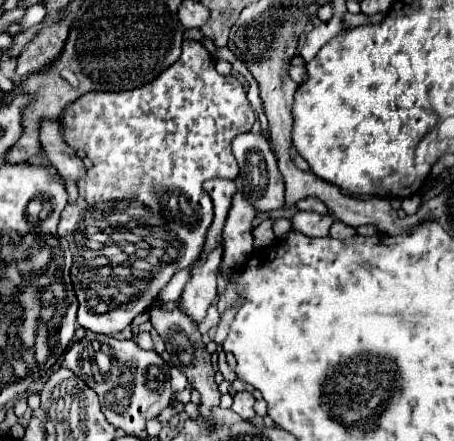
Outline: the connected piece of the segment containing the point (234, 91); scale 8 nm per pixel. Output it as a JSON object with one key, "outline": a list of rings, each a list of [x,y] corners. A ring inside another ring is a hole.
{"outline":[[[184,40],[178,62],[168,66],[168,70],[164,70],[154,82],[122,92],[88,92],[62,112],[64,140],[72,148],[84,148],[93,165],[86,176],[76,182],[78,200],[74,204],[66,204],[60,216],[58,234],[72,242],[72,238],[76,238],[76,226],[80,226],[80,218],[84,218],[84,214],[90,218],[108,218],[108,214],[112,214],[112,226],[120,230],[120,246],[136,246],[136,254],[144,258],[144,282],[140,282],[140,294],[132,294],[124,306],[116,306],[116,310],[108,310],[108,314],[92,314],[92,310],[88,310],[88,302],[84,302],[84,294],[80,294],[78,324],[82,328],[110,336],[122,332],[138,314],[146,312],[154,304],[158,292],[178,270],[196,262],[214,216],[212,198],[204,192],[202,184],[216,176],[230,180],[238,176],[232,140],[238,134],[250,132],[252,124],[254,110],[242,84],[232,74],[218,74],[214,70],[214,58],[196,40]],[[166,192],[170,194],[170,200],[164,206],[162,196]]]}

